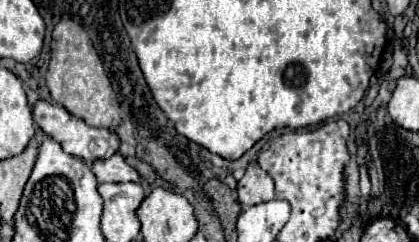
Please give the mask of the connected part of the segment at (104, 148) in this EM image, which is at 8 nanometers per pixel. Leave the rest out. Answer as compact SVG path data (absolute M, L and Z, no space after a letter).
M38 101L34 107L32 107L32 115L34 115L34 121L40 125L40 129L50 135L52 139L56 139L62 149L74 157L80 157L88 163L96 161L96 159L106 159L106 157L112 157L118 147L120 147L120 137L112 131L112 129L98 129L98 127L90 127L86 125L82 119L74 117L72 113L68 113L62 105L52 105L48 101Z

